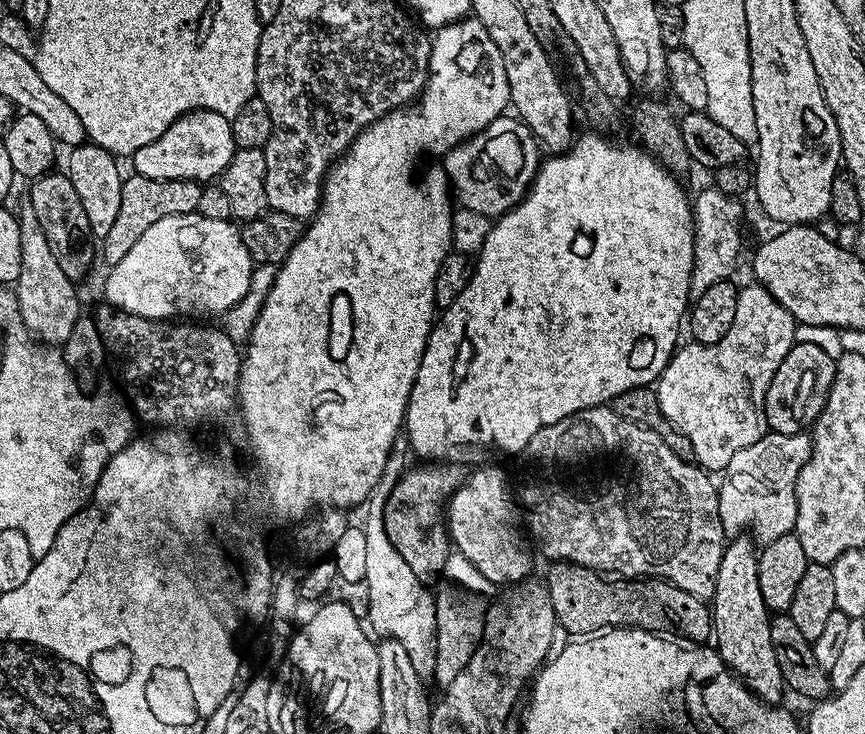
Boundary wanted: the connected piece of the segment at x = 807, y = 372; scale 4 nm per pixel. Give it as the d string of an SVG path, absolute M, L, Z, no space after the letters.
M810 342L793 344L786 358L782 358L782 366L774 370L774 378L770 378L770 386L766 390L764 413L769 429L778 434L805 431L822 414L835 373L835 359L826 354L822 346Z

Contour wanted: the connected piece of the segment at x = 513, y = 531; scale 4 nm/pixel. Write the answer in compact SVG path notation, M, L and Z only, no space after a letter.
M479 468L469 475L467 482L448 502L448 535L455 551L468 558L493 586L519 584L521 580L529 579L533 549L524 545L526 524L510 487L509 473L507 476L500 468Z

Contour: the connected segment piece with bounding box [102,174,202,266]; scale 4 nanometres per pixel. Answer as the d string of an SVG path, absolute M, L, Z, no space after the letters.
M147 174L128 176L122 184L122 204L119 207L118 218L110 229L110 234L102 240L102 260L108 266L122 262L126 254L134 247L134 242L154 226L154 222L171 216L181 216L196 211L198 198L202 195L202 187L195 184L195 179L181 178L179 180L151 180Z

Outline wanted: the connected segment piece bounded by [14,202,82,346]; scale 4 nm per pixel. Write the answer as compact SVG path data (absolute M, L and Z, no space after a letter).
M21 203L18 209L20 228L21 267L17 281L14 283L16 300L20 306L20 317L31 335L49 346L62 346L74 330L76 321L80 320L82 309L76 294L77 285L67 278L59 269L46 241L46 234L35 217L32 204Z

